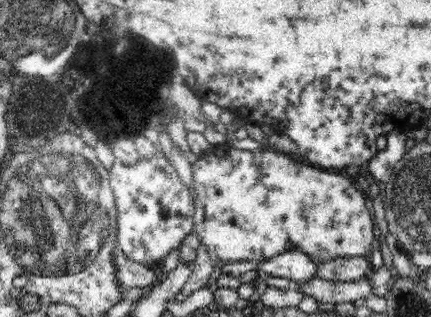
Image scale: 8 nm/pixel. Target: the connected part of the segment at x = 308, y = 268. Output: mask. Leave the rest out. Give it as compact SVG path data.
M290 249L290 252L260 262L258 271L300 284L316 276L316 265L313 258L302 250Z

